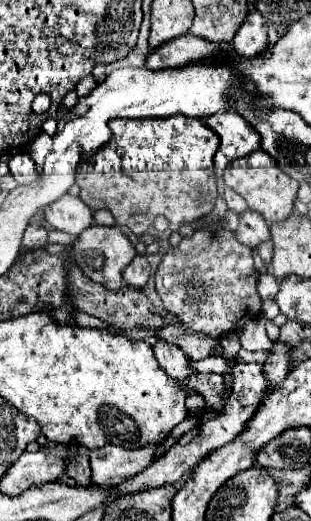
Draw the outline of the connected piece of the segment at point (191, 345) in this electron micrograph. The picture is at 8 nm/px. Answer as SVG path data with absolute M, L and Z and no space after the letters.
M174 325L162 329L162 331L156 331L160 333L160 337L170 343L170 345L176 345L182 349L182 353L188 357L188 359L206 359L210 357L216 349L220 349L220 339L212 339L212 337L206 337L206 335L196 335L196 333L180 333L180 329L176 329Z

